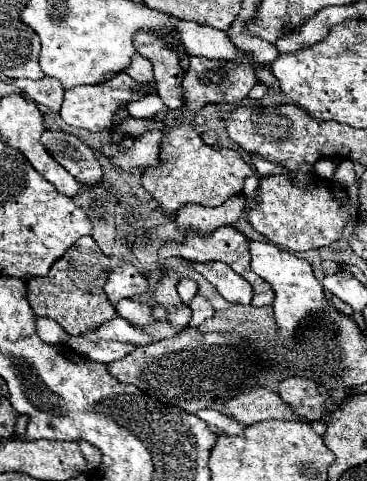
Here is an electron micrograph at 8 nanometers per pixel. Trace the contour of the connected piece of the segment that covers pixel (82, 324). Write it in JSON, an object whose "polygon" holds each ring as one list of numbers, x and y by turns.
{"polygon":[[81,237,67,253,55,261,45,277,31,277,27,281,27,299,37,317,49,317,57,321,67,333,81,335,117,317,113,305,107,301,103,285,111,273,111,259,99,249,93,237]]}

